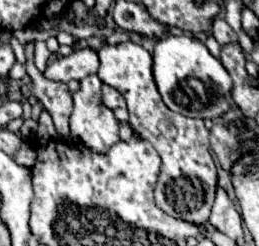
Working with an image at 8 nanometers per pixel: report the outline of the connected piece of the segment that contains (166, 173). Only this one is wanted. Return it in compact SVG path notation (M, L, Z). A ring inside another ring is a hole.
M133 42L103 44L99 48L99 60L101 68L97 76L101 82L123 94L129 110L127 124L131 126L133 134L151 142L161 156L161 172L155 186L157 206L177 220L203 226L209 220L217 188L217 166L209 152L209 130L205 128L203 120L177 114L169 110L165 102L161 102L161 94L153 82L153 60L143 46Z

